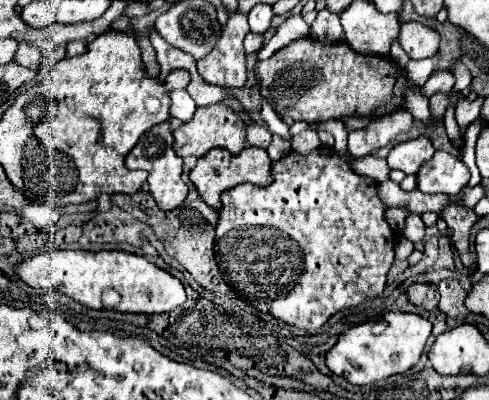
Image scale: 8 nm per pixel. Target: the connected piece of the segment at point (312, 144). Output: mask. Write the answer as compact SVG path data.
M308 129L308 131L302 131L302 133L294 135L292 141L290 141L290 145L298 153L310 153L310 151L314 151L314 149L320 147L320 139L318 139L318 135L314 131Z

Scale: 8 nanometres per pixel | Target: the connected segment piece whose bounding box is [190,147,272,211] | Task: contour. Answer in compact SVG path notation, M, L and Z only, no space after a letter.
M246 147L242 153L232 155L226 149L210 149L204 157L198 159L196 167L190 171L190 181L194 183L196 191L200 197L216 211L220 211L220 195L240 183L254 183L260 187L268 187L272 183L272 173L270 173L270 157L266 149L260 147Z

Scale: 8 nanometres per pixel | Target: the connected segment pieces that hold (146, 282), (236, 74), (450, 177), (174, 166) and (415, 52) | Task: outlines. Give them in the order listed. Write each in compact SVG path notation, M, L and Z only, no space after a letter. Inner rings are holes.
M46 251L14 265L14 273L30 287L56 289L70 299L92 307L102 309L100 297L104 289L116 289L122 295L120 311L124 313L166 313L174 307L180 307L186 301L184 285L180 279L162 271L142 255L126 251Z
M236 11L230 13L226 25L222 27L220 39L216 43L216 47L202 59L198 59L198 73L200 77L210 83L210 85L220 85L220 87L230 87L230 89L242 89L246 87L248 81L248 67L246 67L246 51L244 51L244 37L248 33L248 19L244 13Z
M436 151L416 173L416 185L422 193L456 195L470 179L468 167L460 157Z
M164 121L160 125L154 125L152 129L148 129L140 137L136 147L126 155L126 167L128 169L144 169L144 171L148 171L150 193L156 199L156 203L158 203L158 207L162 211L176 209L188 195L188 187L182 181L182 159L174 153L172 145L174 145L174 137L172 137L172 129L170 129L170 121Z
M402 23L398 41L410 59L426 59L436 55L440 35L422 23Z

